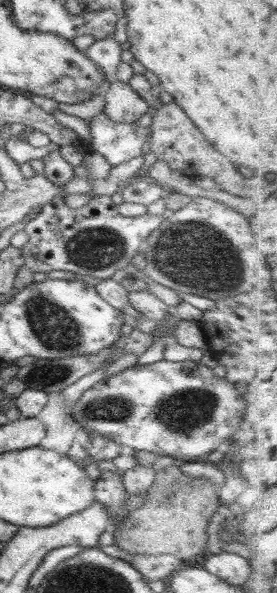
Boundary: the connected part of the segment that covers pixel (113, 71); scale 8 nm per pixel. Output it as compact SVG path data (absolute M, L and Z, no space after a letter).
M109 35L104 39L96 40L84 52L88 56L88 59L91 59L102 68L106 79L105 86L119 81L117 69L118 63L121 62L120 54L123 51L120 45L120 42L114 40L114 35Z

